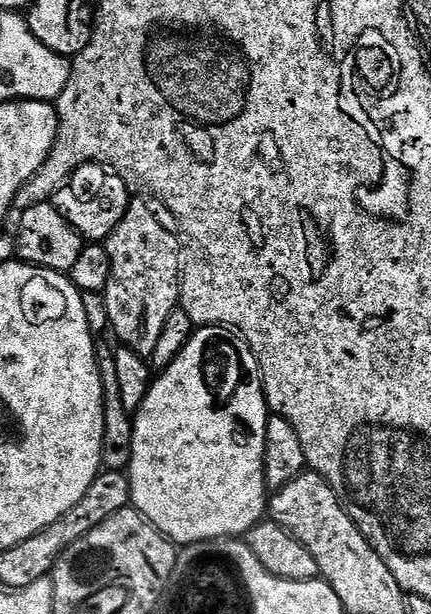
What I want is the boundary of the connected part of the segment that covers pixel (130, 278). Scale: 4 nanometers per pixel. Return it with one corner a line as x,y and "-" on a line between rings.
137,199
130,200
129,209
125,212
125,218
119,223
119,227
115,227
115,231
109,236
108,241
104,242
107,255
111,255
111,279
107,283
105,292
103,294
105,302
107,303
107,315
109,316
109,329
111,333
121,340
120,344
124,348
135,351
135,355
144,357
146,359
152,358
155,347
159,344
159,335
163,335
163,323
167,323
167,319
179,307
181,300
181,275
183,272
183,249
181,253
181,245
175,238
169,237
169,229
163,222
157,218
157,213
145,201
137,201

